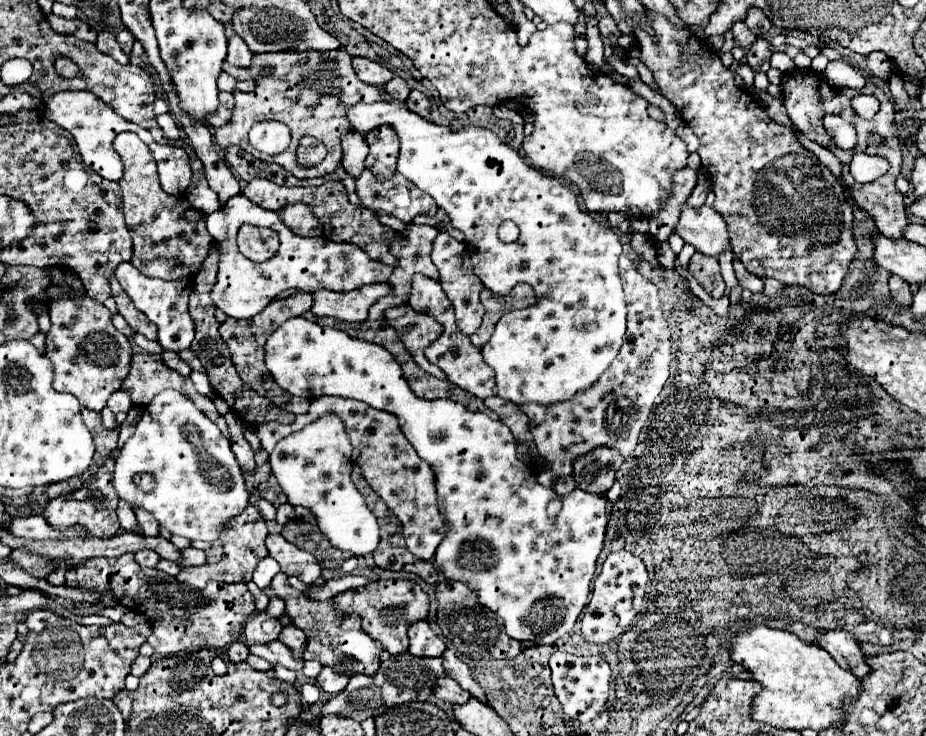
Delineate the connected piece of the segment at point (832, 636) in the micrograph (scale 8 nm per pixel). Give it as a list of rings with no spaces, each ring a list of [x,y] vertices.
[[[827,632],[827,634],[817,638],[817,644],[821,648],[825,648],[841,668],[847,668],[857,678],[865,678],[871,672],[871,668],[867,664],[867,656],[863,654],[855,634],[851,634],[851,632]]]

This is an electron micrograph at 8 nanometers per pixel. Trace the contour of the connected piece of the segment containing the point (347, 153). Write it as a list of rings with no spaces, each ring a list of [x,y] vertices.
[[[349,132],[349,136],[343,136],[343,168],[353,174],[355,178],[361,174],[363,170],[363,162],[365,156],[369,152],[369,144],[365,144],[365,136],[361,136],[359,132]]]

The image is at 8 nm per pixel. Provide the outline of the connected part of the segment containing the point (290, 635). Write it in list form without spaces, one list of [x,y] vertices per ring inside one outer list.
[[[285,626],[285,628],[281,630],[281,642],[287,644],[297,658],[299,658],[299,656],[303,654],[303,650],[305,650],[305,638],[307,638],[305,632],[301,632],[301,628],[297,628],[297,626]]]

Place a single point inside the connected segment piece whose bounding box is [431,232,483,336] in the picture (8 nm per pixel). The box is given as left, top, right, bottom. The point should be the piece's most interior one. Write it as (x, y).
(450, 256)

